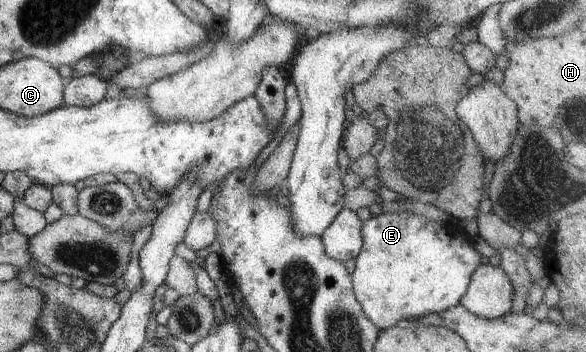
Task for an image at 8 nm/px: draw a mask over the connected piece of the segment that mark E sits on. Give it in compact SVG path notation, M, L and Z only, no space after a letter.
M417 213L381 214L363 222L363 245L352 272L353 291L364 314L380 329L400 321L416 321L424 315L439 313L459 305L467 291L472 273L480 264L480 253L464 236L446 231L444 224Z

